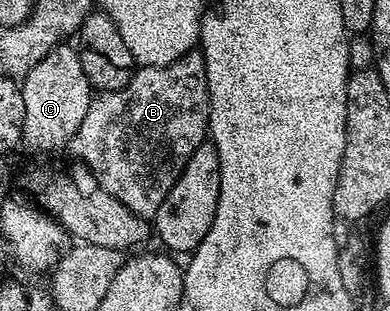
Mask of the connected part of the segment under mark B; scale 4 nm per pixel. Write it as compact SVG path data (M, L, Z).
M192 50L164 68L140 67L121 90L92 95L85 119L71 139L69 152L79 159L76 161L82 167L90 170L93 178L97 178L101 190L113 194L117 202L129 206L129 210L137 215L154 218L161 202L165 202L169 190L173 190L177 178L183 173L193 150L208 139L210 127L211 99L203 53Z

